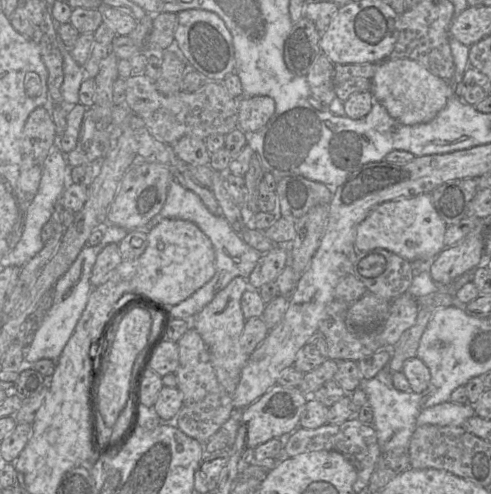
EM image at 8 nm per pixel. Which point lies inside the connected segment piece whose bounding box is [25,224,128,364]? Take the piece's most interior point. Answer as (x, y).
(70, 293)

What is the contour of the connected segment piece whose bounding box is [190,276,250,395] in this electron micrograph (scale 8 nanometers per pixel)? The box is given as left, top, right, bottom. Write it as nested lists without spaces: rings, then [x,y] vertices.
[[[241,276],[233,278],[224,289],[215,295],[210,303],[190,320],[190,327],[199,333],[208,348],[218,382],[231,395],[237,388],[241,371],[249,358],[240,344],[240,336],[246,321],[240,301],[248,288],[250,287],[246,278]]]

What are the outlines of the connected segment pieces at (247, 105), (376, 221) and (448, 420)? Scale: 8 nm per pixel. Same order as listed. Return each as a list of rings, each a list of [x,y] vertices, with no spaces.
[[[269,96],[238,99],[238,126],[245,134],[252,134],[267,124],[275,111],[275,102]]]
[[[430,193],[412,198],[394,199],[377,206],[359,224],[355,248],[357,252],[383,248],[409,262],[433,260],[446,247],[444,236],[447,227],[448,225],[437,213]]]
[[[445,402],[420,412],[416,420],[417,426],[462,426],[463,423],[475,416],[473,405]]]

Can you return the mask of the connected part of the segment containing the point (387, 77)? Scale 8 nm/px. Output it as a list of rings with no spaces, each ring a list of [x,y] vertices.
[[[400,58],[379,63],[371,79],[370,92],[393,119],[404,125],[416,125],[431,121],[454,96],[454,87],[418,62]]]

